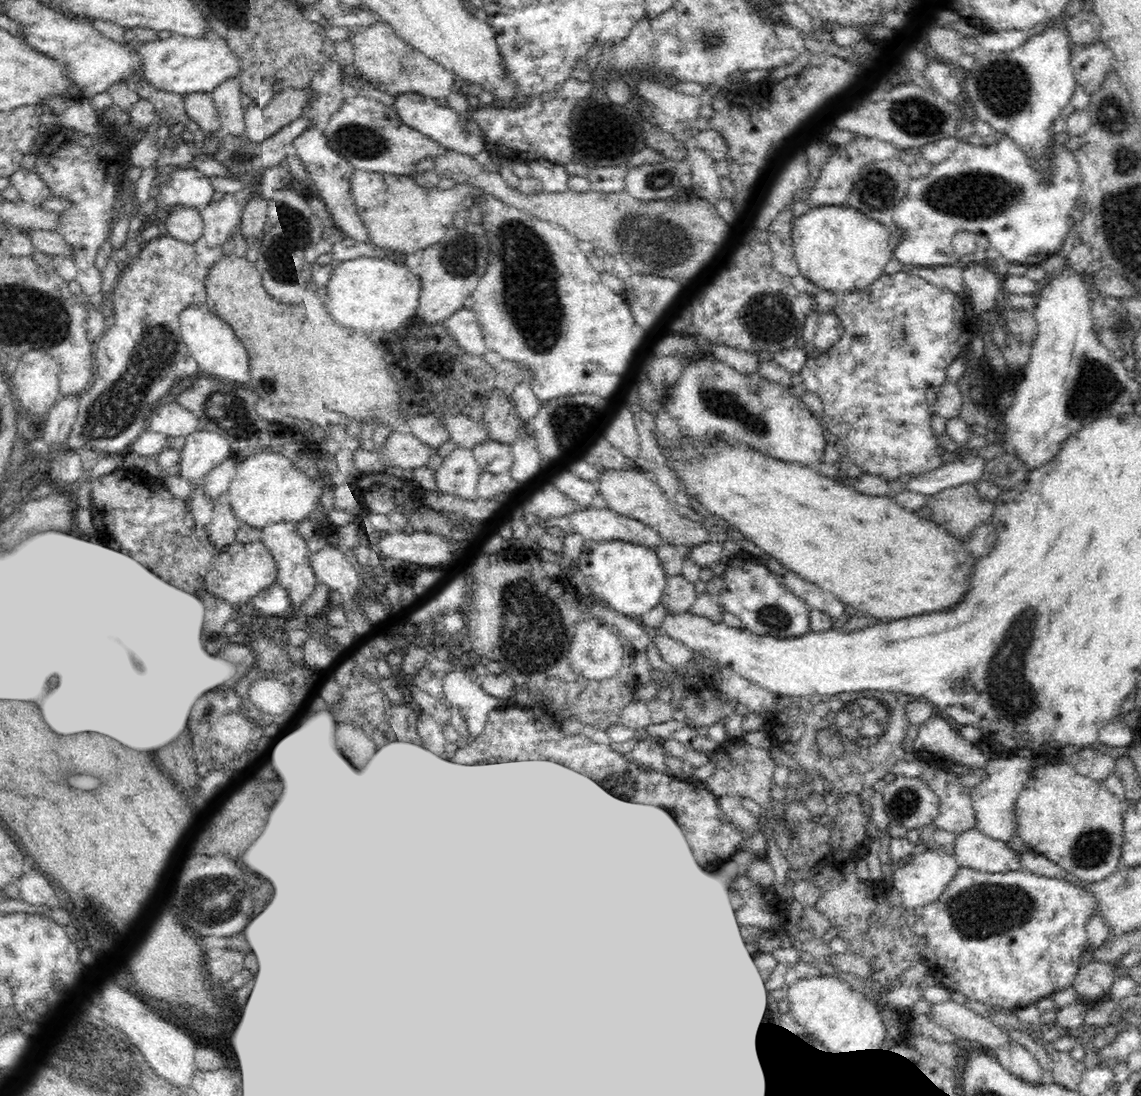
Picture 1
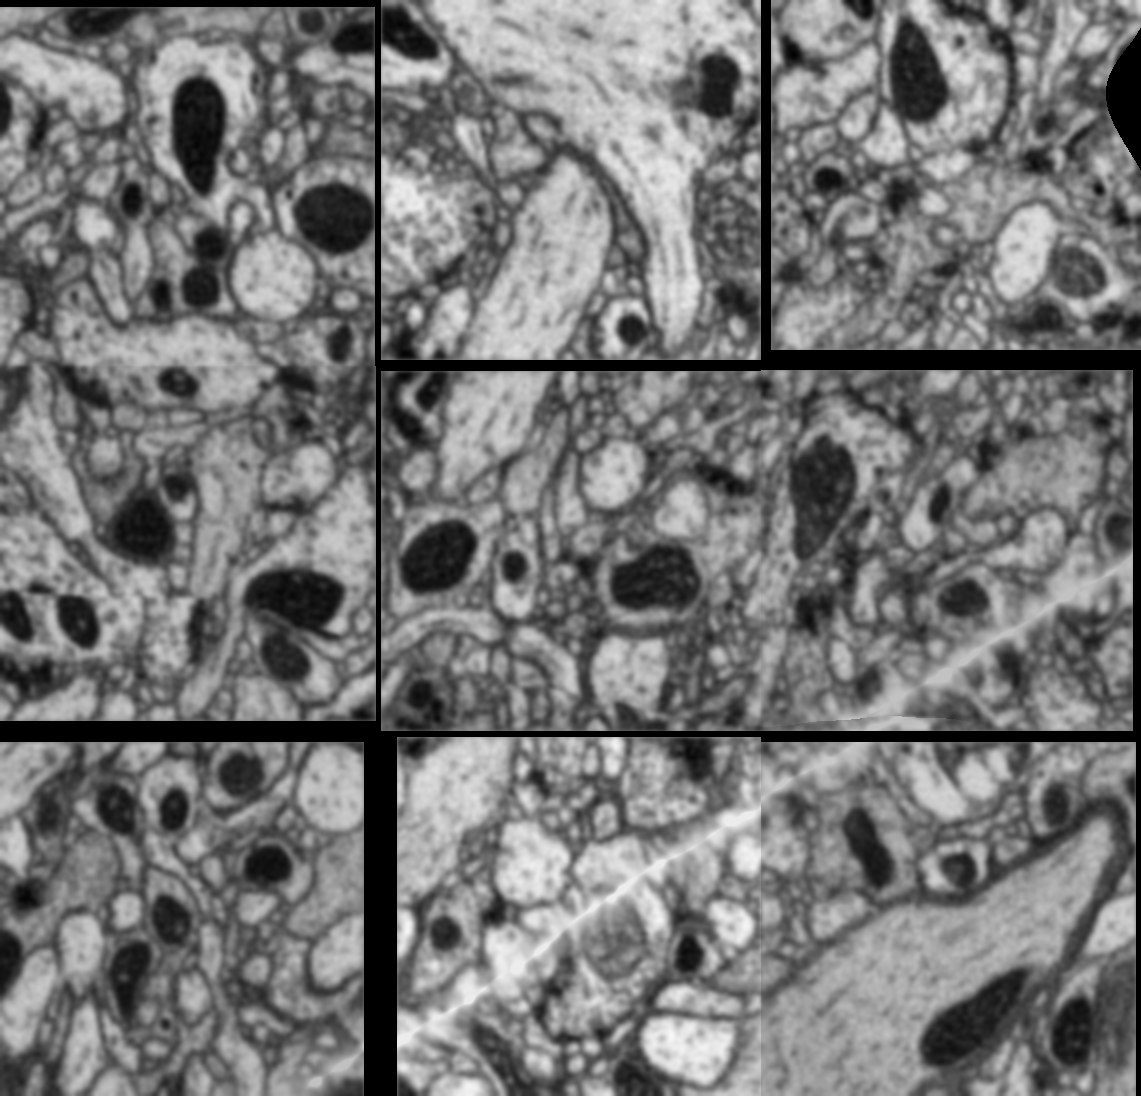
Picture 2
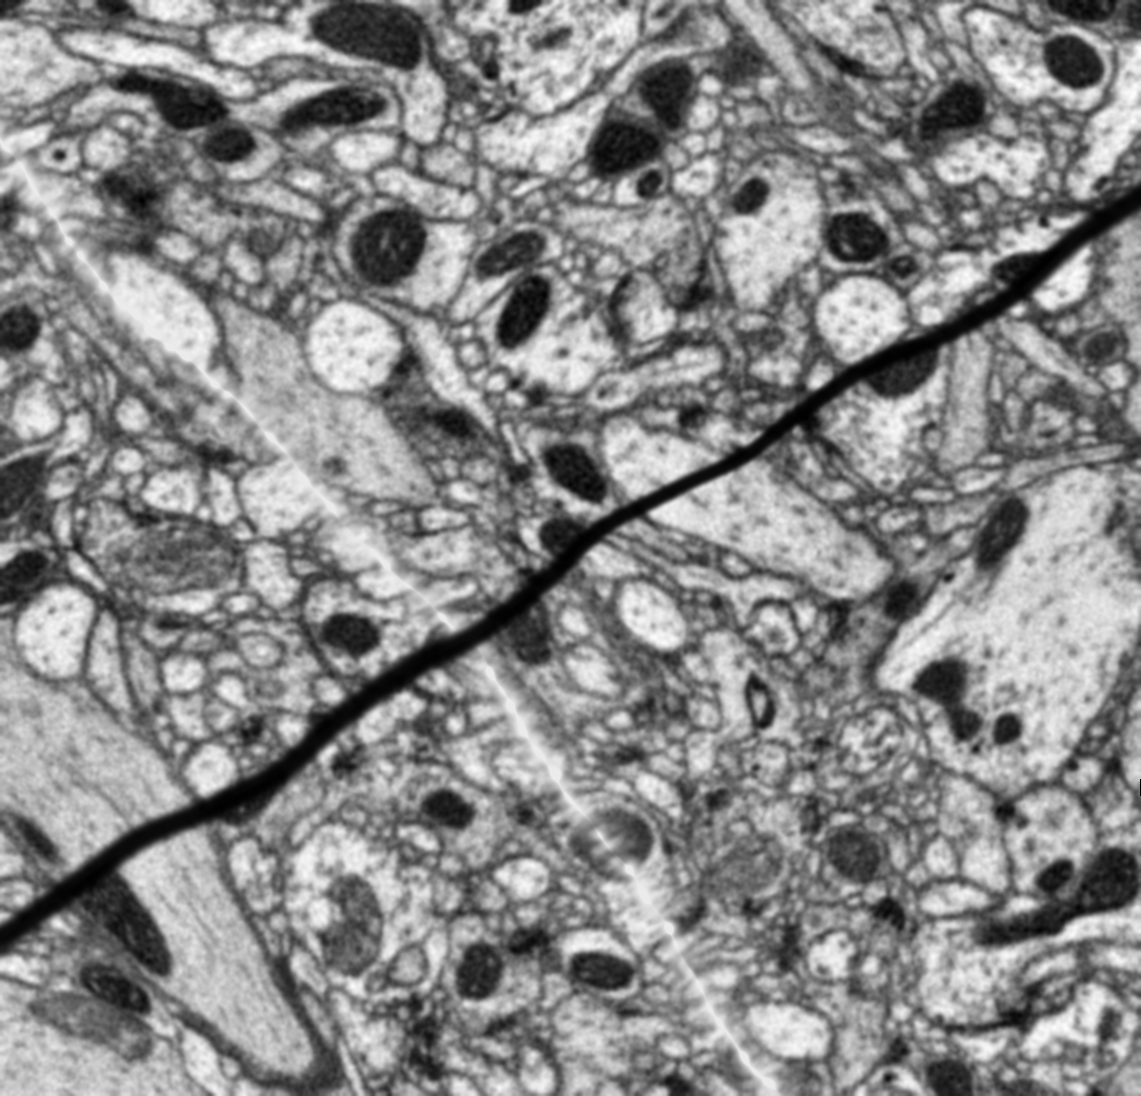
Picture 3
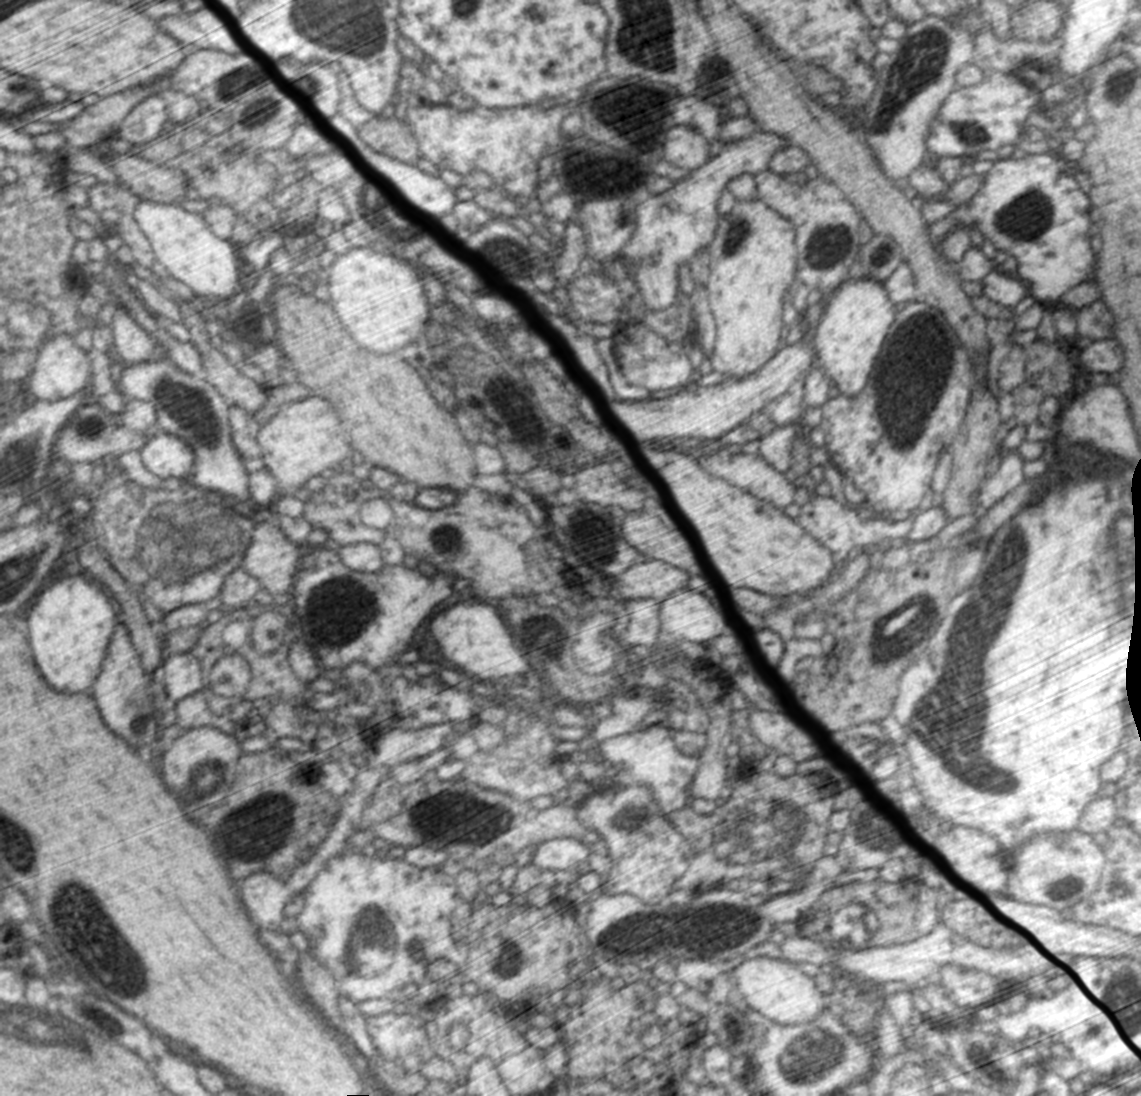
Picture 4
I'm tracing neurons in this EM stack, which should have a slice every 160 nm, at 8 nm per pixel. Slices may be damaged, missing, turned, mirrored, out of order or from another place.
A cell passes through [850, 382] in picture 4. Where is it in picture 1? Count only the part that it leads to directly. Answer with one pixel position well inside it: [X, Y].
[839, 249]

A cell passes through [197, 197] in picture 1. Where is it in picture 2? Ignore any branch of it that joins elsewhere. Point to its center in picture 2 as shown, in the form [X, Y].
[193, 997]

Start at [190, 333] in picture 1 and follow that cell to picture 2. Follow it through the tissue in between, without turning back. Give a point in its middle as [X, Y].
[356, 941]

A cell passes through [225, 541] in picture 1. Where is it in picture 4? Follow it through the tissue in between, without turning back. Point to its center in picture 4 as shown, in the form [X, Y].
[246, 430]

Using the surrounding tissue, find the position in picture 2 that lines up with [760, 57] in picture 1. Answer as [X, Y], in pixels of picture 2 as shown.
[42, 391]

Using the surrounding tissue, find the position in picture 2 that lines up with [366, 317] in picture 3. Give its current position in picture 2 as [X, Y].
[311, 782]

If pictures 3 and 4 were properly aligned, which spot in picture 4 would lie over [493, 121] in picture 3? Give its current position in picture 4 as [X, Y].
[444, 110]

